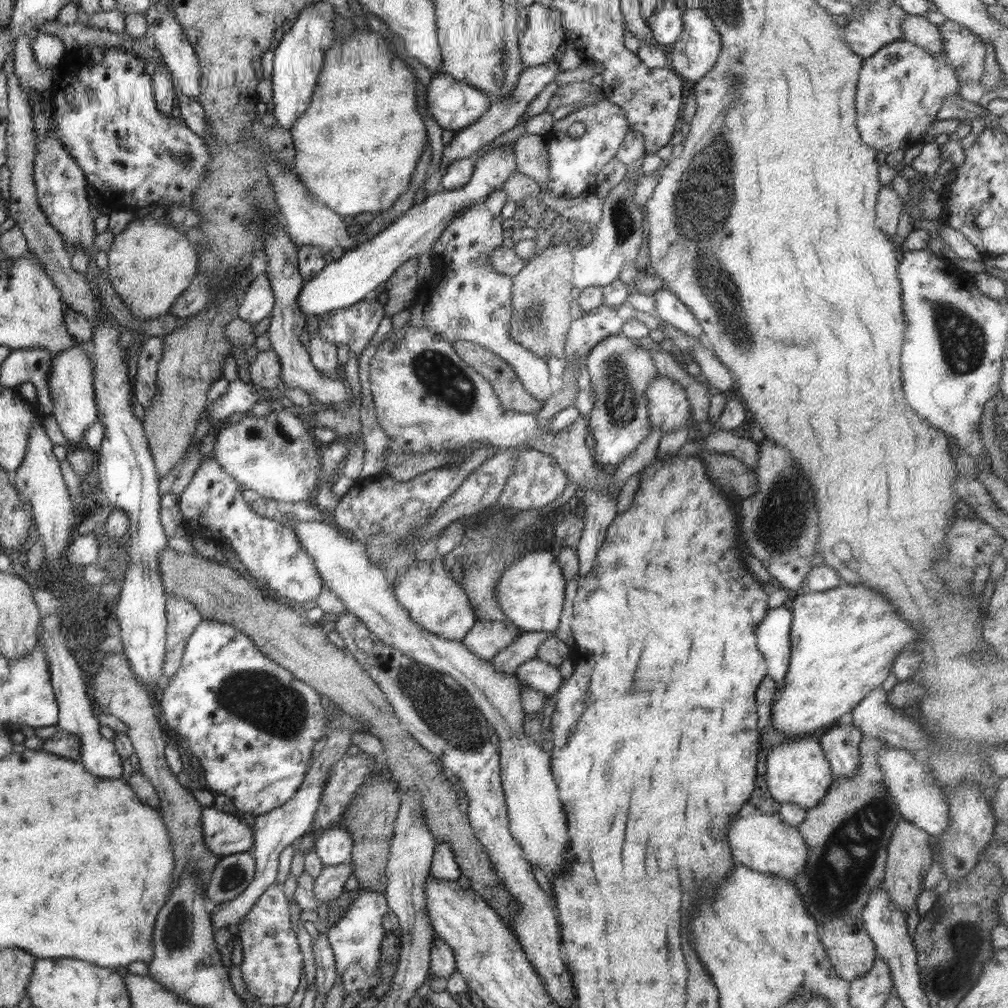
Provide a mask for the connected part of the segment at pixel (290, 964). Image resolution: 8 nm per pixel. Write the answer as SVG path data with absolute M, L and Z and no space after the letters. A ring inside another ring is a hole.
M275 881L264 891L250 913L241 920L239 927L243 950L243 960L239 963L239 969L246 990L258 998L260 1005L287 1007L302 980L302 952L298 948L297 934L290 928L284 886Z

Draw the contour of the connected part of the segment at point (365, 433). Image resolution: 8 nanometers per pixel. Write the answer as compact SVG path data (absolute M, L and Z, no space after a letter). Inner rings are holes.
M391 317L380 320L376 334L368 346L364 346L359 355L359 380L361 383L361 394L358 401L361 406L359 409L360 421L362 424L362 440L365 444L364 468L360 478L380 476L384 469L384 451L387 450L388 435L380 427L376 419L375 398L372 397L371 381L369 377L371 370L369 361L375 355L378 344L384 340L393 326Z

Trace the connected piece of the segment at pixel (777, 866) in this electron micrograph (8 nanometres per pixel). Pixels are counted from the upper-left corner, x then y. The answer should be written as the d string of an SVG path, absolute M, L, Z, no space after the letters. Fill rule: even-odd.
M747 801L742 805L740 814L729 824L729 828L727 839L736 864L786 881L792 881L798 874L804 873L809 846L797 827L785 823L779 815L762 812Z

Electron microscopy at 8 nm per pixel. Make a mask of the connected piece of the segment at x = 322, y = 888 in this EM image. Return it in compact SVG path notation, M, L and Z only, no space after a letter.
M350 862L324 867L314 880L314 895L319 905L333 903L345 890L345 883L354 874Z

